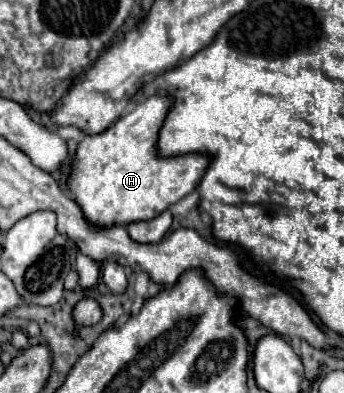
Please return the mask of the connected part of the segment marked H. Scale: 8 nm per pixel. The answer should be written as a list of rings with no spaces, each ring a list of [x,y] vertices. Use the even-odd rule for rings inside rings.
[[[169,92],[141,97],[125,108],[109,130],[81,140],[69,176],[69,192],[91,224],[115,226],[155,218],[199,186],[211,162],[209,156],[181,154],[165,158],[157,152],[159,128],[171,106],[173,96]]]

